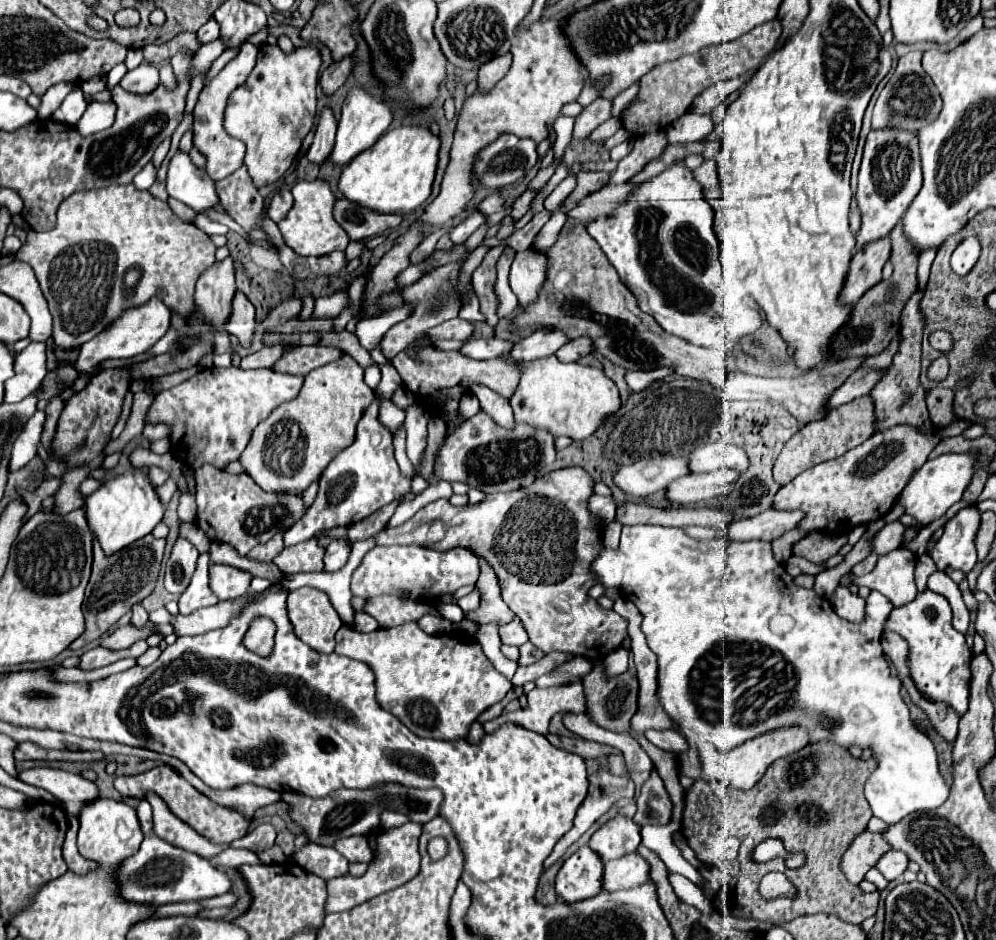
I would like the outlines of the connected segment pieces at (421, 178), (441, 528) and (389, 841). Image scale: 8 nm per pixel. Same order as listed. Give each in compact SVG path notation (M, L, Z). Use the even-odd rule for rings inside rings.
M398 126L390 128L380 140L358 154L344 166L340 176L340 190L348 200L362 204L382 214L408 214L424 204L432 192L432 182L438 166L440 138L426 126Z
M572 466L572 468L560 468L560 470L554 470L554 472L548 472L544 476L538 478L538 484L536 486L530 486L530 488L522 488L522 490L514 490L514 492L496 492L496 494L486 494L486 498L478 504L466 504L466 506L452 506L448 500L440 498L440 500L434 500L430 504L426 504L424 508L420 508L410 520L406 520L402 526L398 528L392 528L392 530L380 530L376 534L376 544L378 546L392 546L392 544L418 544L418 546L426 546L426 548L432 548L432 550L450 550L450 548L466 548L470 550L472 554L476 554L478 558L482 558L486 564L490 564L498 576L498 582L500 582L500 588L502 588L502 598L504 602L510 606L512 612L516 612L516 616L522 620L522 626L524 630L528 632L530 636L530 642L542 650L542 652L572 652L572 654L578 654L578 656L584 656L588 660L604 660L612 650L620 648L622 646L622 640L628 636L626 632L626 620L614 612L614 610L606 610L602 608L594 598L588 596L588 590L598 584L598 580L594 580L594 574L590 572L590 564L592 560L598 558L598 548L602 548L602 528L596 526L596 520L594 516L590 514L588 510L588 500L590 496L594 494L594 480L590 478L590 474L584 470L584 468L578 468L578 466Z
M408 822L400 828L382 830L378 834L378 848L376 848L376 834L368 836L370 848L376 850L374 860L368 864L366 874L360 877L351 875L333 878L327 881L328 898L326 901L326 914L350 910L362 904L368 898L374 898L392 888L398 888L412 880L420 872L420 852L418 852L418 836L422 834L422 826L416 822Z

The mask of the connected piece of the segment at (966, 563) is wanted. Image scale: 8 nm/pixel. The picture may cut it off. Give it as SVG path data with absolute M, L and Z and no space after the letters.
M970 506L962 510L956 518L952 518L944 526L944 534L940 536L940 542L934 544L930 550L930 556L938 570L954 568L968 574L972 566L976 564L976 548L974 548L974 536L980 526L980 512Z

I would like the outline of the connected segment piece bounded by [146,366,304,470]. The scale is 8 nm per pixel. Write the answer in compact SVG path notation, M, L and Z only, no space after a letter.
M204 368L190 380L166 390L154 398L146 412L146 424L166 424L170 426L170 446L172 454L190 468L200 468L202 464L212 464L218 470L224 470L230 462L240 460L242 450L246 448L254 428L270 416L274 408L292 400L302 390L304 376L294 374L280 374L272 368L256 368L256 370L242 370L242 368Z

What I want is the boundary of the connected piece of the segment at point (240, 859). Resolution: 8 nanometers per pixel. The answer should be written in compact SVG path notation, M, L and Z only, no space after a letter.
M226 850L220 856L210 858L210 862L214 866L220 866L220 862L236 862L236 866L240 866L240 864L260 864L256 854L248 852L248 850Z

